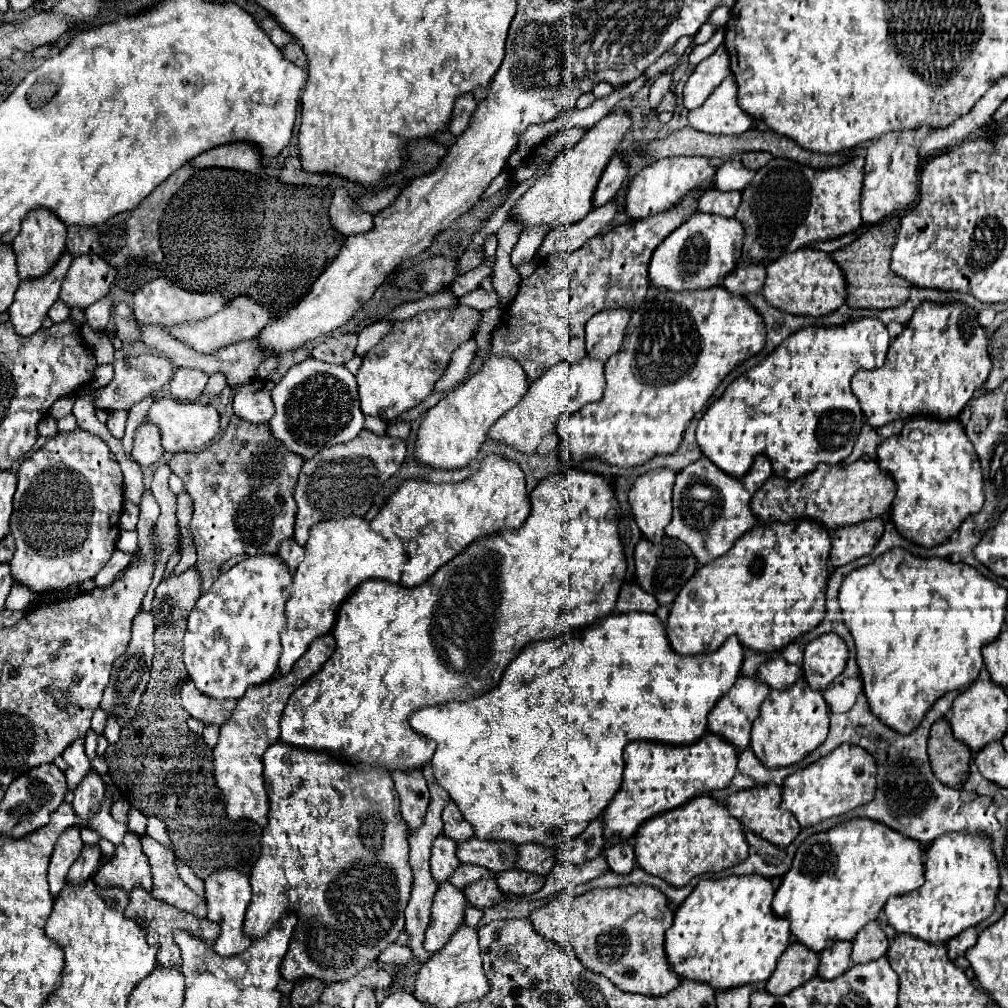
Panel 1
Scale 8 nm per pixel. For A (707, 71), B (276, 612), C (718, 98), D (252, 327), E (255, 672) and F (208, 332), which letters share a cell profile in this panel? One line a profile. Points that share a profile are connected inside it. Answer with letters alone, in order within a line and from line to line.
A
B E
C
D F

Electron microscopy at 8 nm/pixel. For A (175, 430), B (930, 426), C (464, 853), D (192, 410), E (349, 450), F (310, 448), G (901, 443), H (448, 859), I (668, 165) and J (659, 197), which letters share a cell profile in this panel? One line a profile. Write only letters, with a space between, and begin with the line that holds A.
A D
B G
C
E
F
H
I J

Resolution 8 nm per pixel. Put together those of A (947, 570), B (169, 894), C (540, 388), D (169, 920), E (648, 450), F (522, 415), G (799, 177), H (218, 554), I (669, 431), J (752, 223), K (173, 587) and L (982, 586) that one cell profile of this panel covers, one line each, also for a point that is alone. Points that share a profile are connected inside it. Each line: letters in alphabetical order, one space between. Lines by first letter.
A L
B
C F
D
E I
G J
H
K

